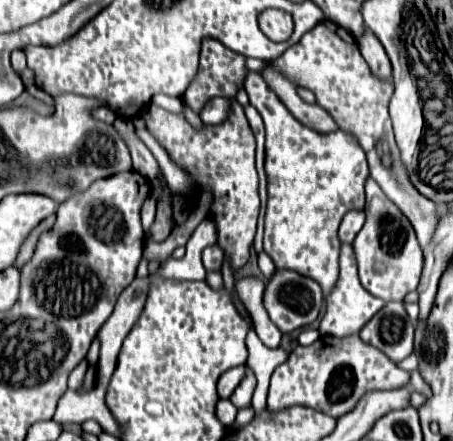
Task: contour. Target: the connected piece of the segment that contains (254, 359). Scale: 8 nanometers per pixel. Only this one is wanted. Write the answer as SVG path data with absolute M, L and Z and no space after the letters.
M251 329L251 333L247 333L245 343L249 349L247 365L255 371L255 377L257 377L257 389L253 395L253 409L255 409L255 413L259 413L267 405L265 401L267 401L267 389L269 389L271 373L275 371L277 365L281 365L289 357L289 353L283 349L265 347L253 329Z

